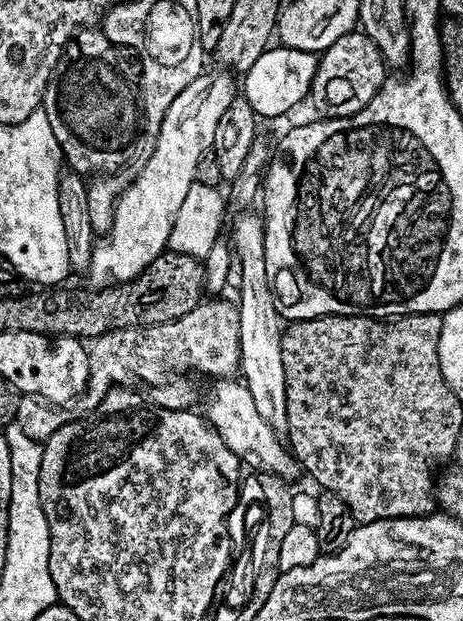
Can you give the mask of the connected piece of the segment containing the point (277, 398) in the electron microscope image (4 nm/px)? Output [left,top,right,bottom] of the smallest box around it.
[230,209,288,436]

